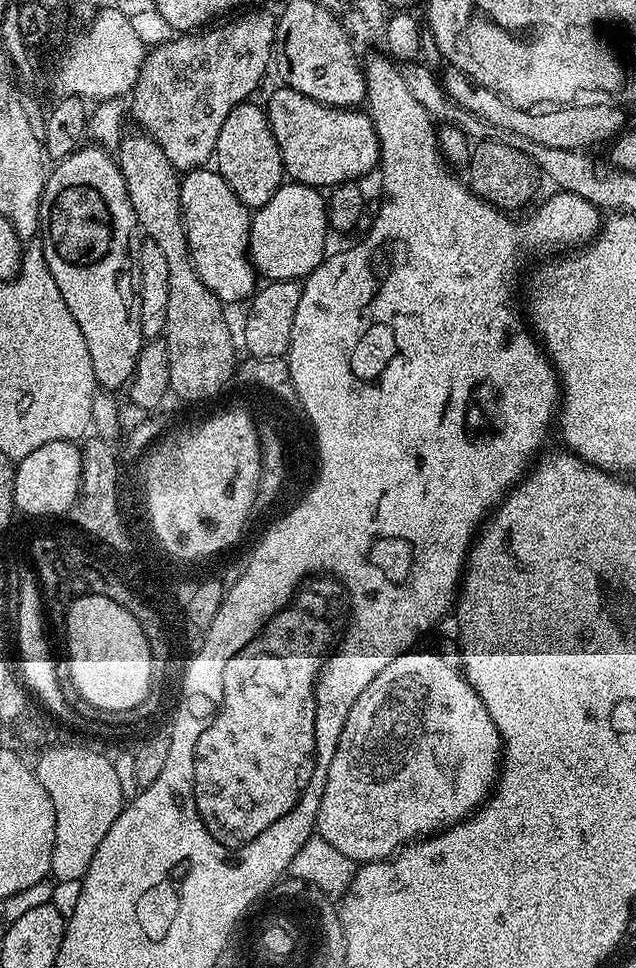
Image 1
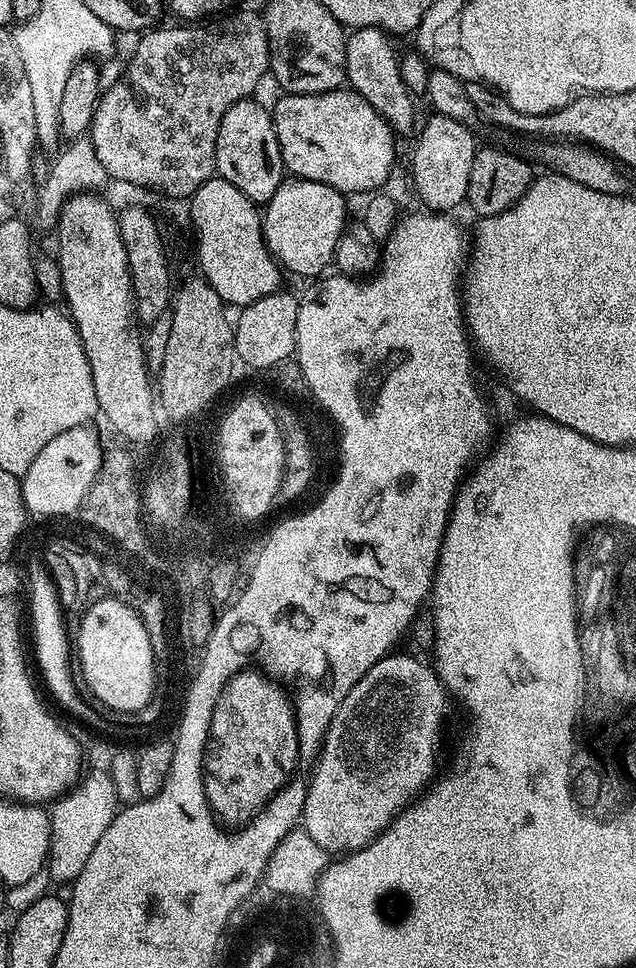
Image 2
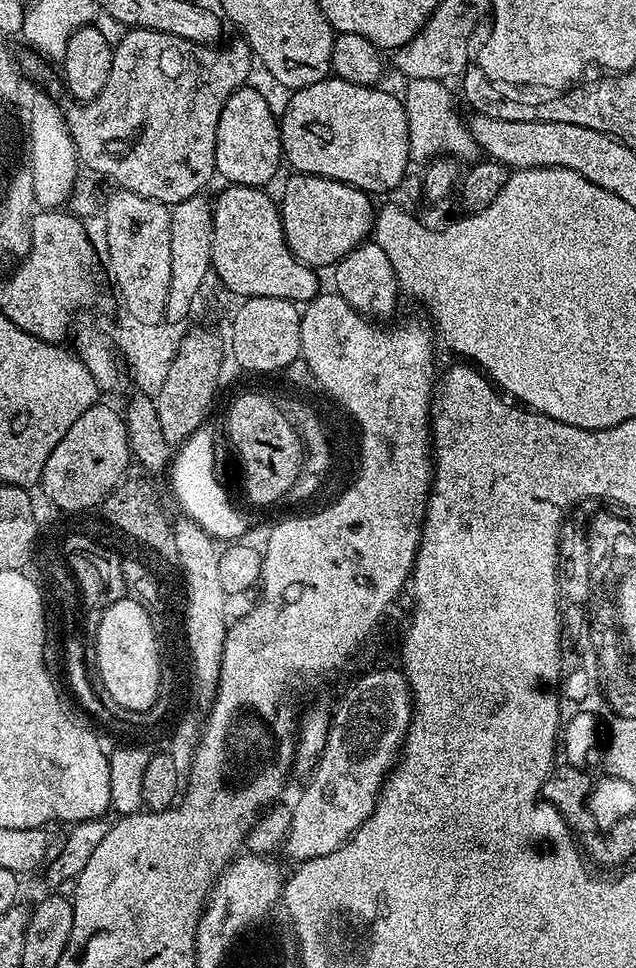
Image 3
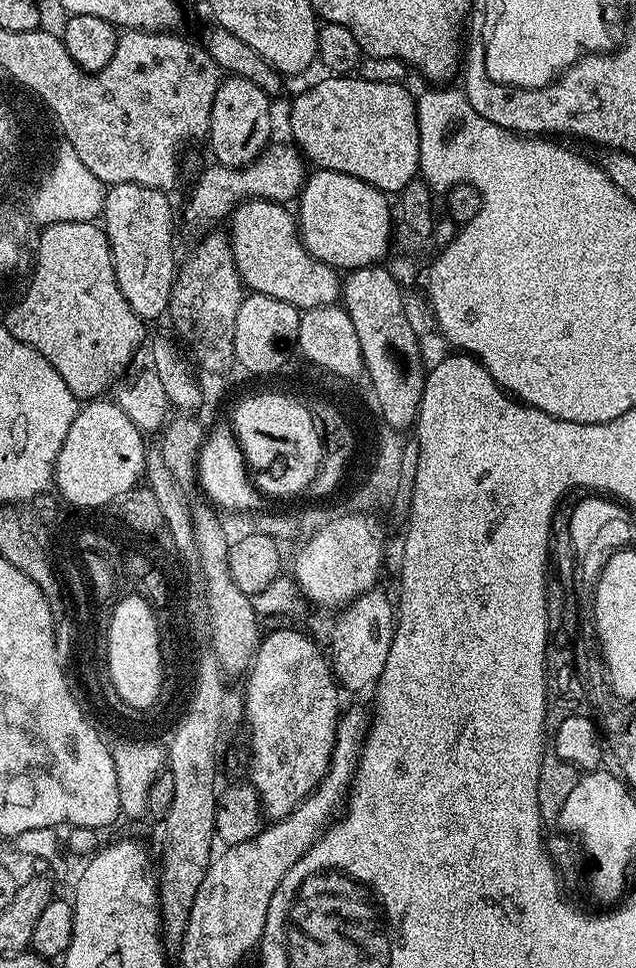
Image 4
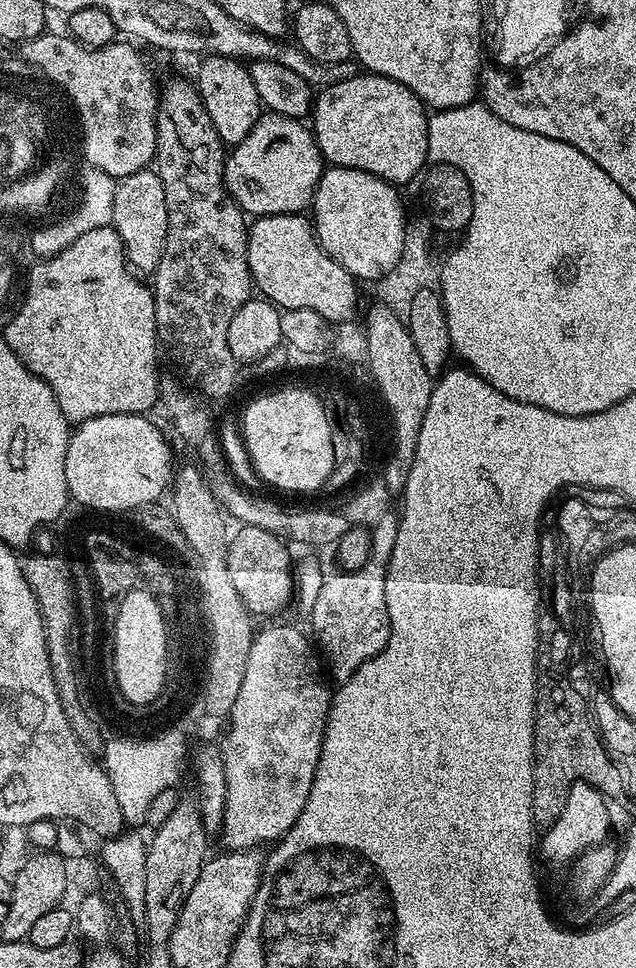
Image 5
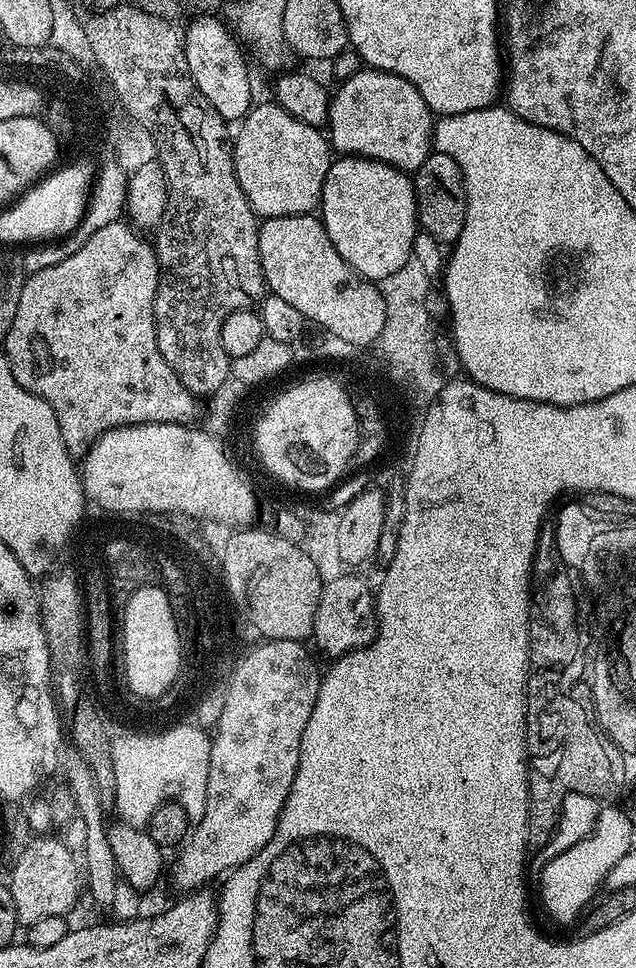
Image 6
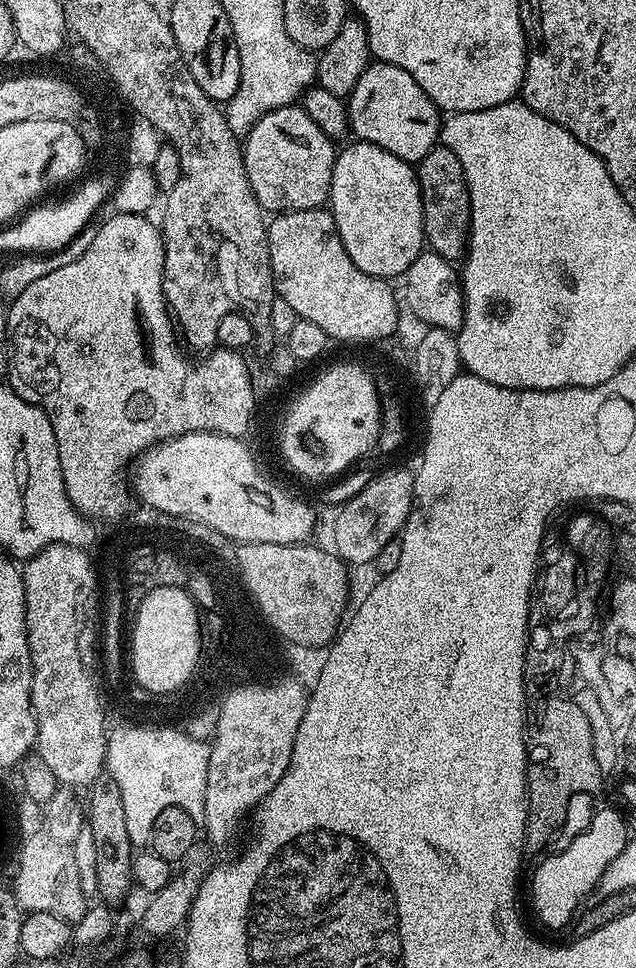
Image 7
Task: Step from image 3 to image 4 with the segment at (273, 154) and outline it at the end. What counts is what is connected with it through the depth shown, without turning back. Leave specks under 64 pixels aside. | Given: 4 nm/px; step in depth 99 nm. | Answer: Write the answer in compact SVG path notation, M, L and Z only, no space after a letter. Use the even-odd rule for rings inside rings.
M228 74L214 94L214 106L210 110L210 126L206 144L216 155L215 163L221 168L244 168L252 160L257 160L268 147L272 136L272 104L269 93L264 92L254 82L246 78Z

